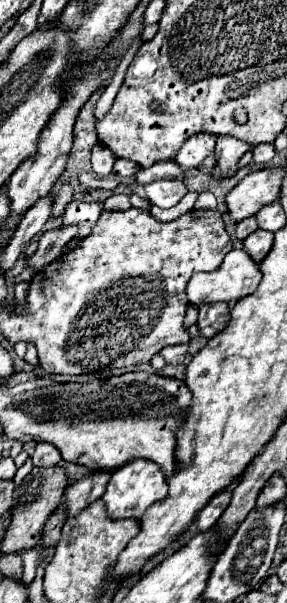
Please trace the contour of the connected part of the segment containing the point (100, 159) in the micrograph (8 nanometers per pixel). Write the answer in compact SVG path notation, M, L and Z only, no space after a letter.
M96 144L92 148L92 170L98 176L108 176L112 172L112 166L116 162L116 156L102 144Z

